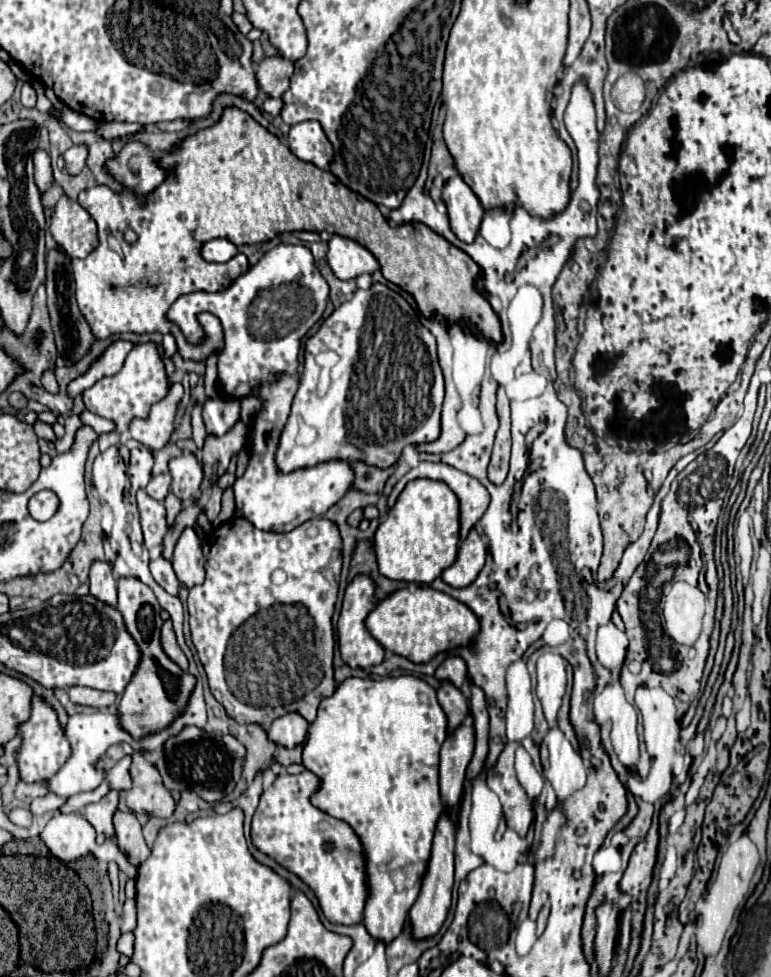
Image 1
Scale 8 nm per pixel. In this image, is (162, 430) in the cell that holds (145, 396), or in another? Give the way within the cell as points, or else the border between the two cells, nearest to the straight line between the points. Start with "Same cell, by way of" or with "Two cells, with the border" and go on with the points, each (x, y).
Two cells, with the border (128, 436), (130, 422), (136, 418), (146, 419), (152, 406), (161, 402), (162, 398), (166, 397), (172, 382)

